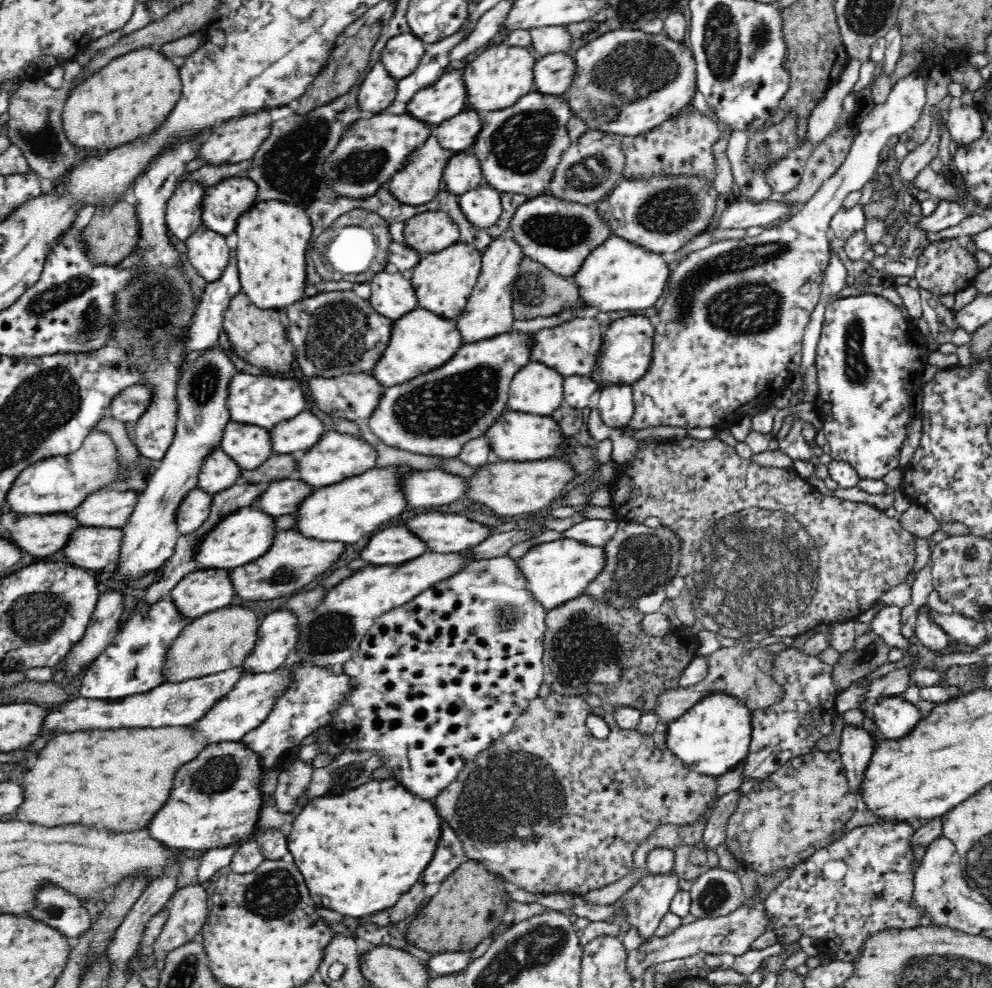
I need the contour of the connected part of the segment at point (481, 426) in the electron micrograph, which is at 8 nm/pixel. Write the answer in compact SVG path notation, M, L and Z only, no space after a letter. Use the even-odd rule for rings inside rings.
M508 331L494 338L466 343L442 368L422 374L410 384L406 382L404 386L388 387L388 392L384 394L384 402L367 420L368 426L371 432L388 446L428 456L458 457L469 440L486 435L490 426L509 411L507 402L513 377L531 361L533 350L537 346L536 333L523 331Z

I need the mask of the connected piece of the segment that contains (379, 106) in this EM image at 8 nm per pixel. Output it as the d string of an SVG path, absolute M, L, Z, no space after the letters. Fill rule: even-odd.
M381 60L374 64L356 88L361 112L367 116L386 109L397 95L398 82L398 79L388 73Z

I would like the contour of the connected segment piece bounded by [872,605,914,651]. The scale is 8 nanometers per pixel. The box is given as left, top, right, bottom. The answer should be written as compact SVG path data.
M886 605L872 620L874 630L890 648L896 650L914 649L910 640L902 634L902 610L899 606Z

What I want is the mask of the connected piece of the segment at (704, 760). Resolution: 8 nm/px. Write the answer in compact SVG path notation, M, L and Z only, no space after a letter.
M714 694L667 724L667 748L698 774L717 777L744 764L750 755L752 711L736 698Z

